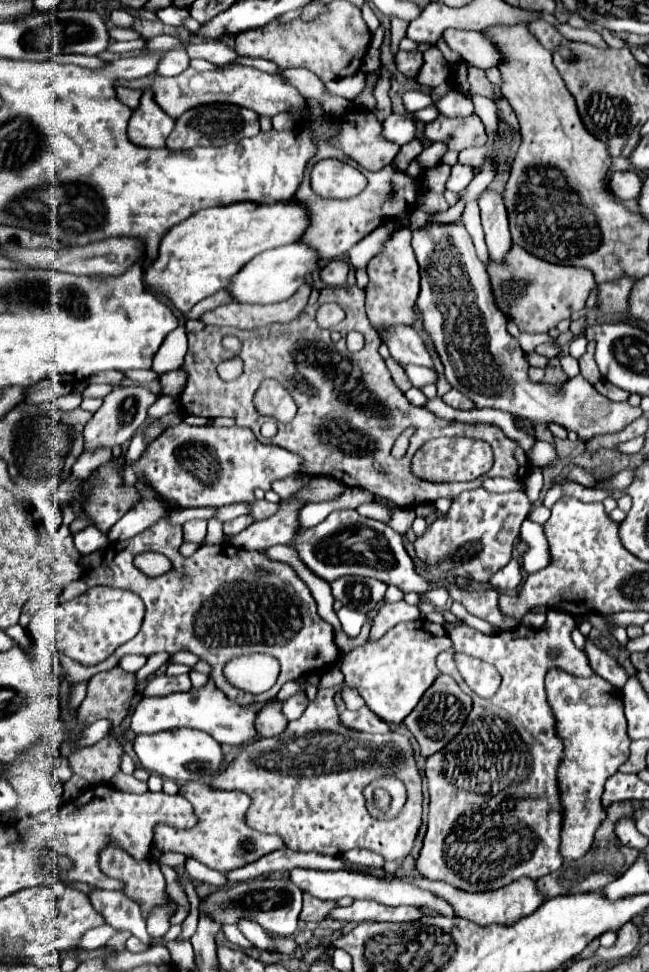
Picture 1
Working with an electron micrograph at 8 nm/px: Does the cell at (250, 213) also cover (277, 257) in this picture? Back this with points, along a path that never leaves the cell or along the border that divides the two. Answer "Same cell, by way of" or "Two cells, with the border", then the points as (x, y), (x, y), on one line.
Two cells, with the border (228, 289), (232, 285), (233, 277), (258, 254), (272, 248), (292, 244), (292, 242), (302, 239)

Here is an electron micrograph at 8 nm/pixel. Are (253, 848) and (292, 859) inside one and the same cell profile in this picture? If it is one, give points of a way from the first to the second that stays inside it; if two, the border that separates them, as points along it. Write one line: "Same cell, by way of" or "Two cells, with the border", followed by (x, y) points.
Two cells, with the border (225, 875), (229, 871), (247, 866), (262, 858), (262, 856), (285, 847)

